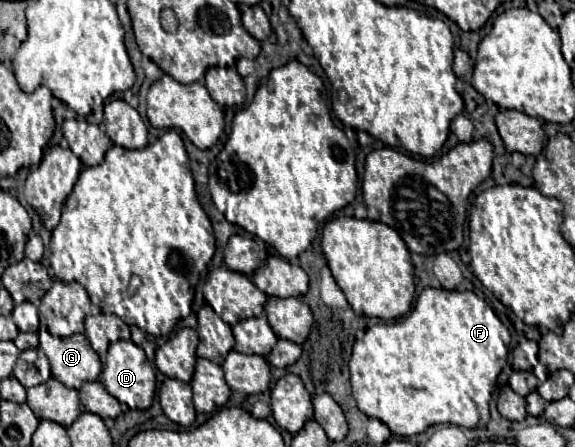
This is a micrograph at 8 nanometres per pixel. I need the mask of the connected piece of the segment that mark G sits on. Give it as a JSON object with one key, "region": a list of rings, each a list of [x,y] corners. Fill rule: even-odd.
{"region":[[[41,329],[39,349],[43,349],[49,359],[51,375],[65,387],[81,389],[85,381],[97,381],[101,375],[101,361],[87,337],[81,333],[71,337],[55,337],[47,329]]]}

